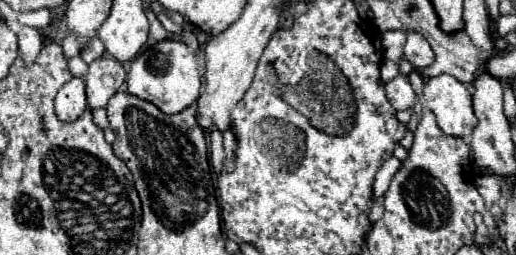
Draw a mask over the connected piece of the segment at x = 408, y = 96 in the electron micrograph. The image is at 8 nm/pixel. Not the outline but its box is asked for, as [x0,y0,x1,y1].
[384,75,416,109]

